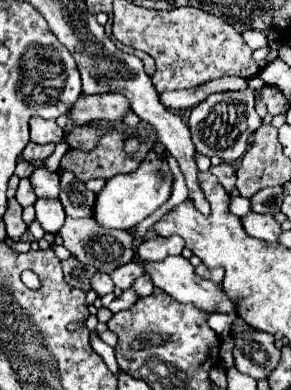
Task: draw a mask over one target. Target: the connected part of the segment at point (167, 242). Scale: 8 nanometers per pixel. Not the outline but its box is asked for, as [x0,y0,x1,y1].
[138,237,184,261]

